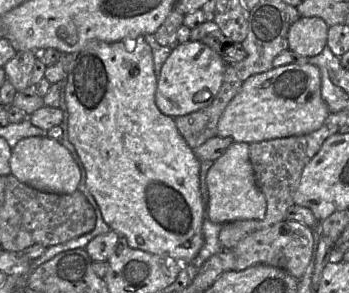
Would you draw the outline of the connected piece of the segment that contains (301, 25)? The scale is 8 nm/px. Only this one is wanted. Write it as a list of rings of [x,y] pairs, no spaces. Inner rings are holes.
[[[300,17],[288,31],[288,49],[305,57],[316,56],[327,45],[329,26],[319,17]]]

